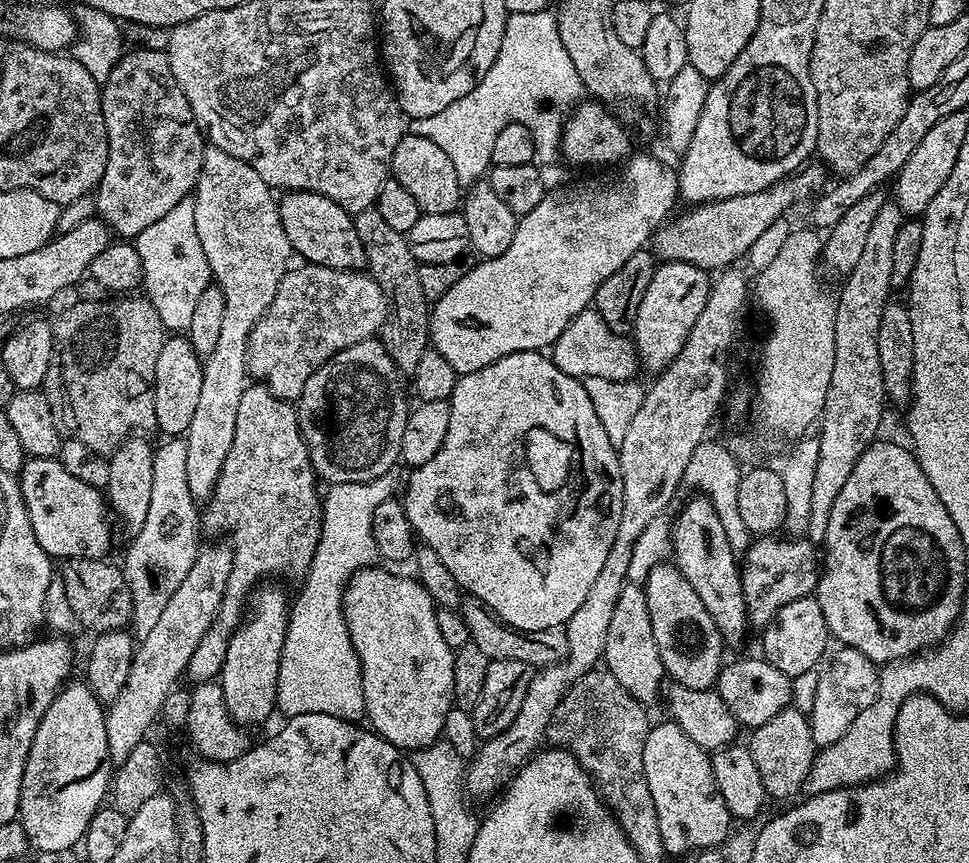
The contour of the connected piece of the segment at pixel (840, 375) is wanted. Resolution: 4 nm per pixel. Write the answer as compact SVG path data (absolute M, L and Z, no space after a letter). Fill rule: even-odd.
M885 202L870 225L858 263L854 270L843 277L844 289L838 292L834 318L834 354L827 373L829 376L826 376L828 389L824 410L818 421L820 445L810 490L810 518L806 536L813 542L823 541L834 498L838 498L858 458L878 436L876 431L880 428L880 415L886 405L882 366L878 362L878 322L882 322L882 310L890 298L892 288L894 237L898 235L905 219L904 211L895 202Z

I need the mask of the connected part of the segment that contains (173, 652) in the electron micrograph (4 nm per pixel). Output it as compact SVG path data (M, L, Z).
M212 542L209 548L204 546L199 549L189 574L163 608L159 621L152 627L150 634L143 636L135 645L130 674L118 698L114 698L114 702L107 705L104 718L106 742L108 758L113 765L126 762L130 750L145 743L147 736L144 735L151 730L152 719L155 716L157 719L163 713L169 692L181 683L182 677L187 673L190 654L194 654L198 642L202 642L202 634L206 634L206 630L216 620L232 573L231 543L216 543L220 542Z

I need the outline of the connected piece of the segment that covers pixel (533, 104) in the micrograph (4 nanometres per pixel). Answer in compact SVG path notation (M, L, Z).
M548 10L538 14L511 14L502 34L498 58L474 90L458 98L458 102L450 102L446 110L430 114L430 118L411 121L410 128L415 135L430 138L430 142L438 145L449 156L461 185L468 186L477 179L476 143L480 132L495 133L496 112L504 112L503 119L507 123L521 124L531 130L536 155L544 165L558 156L564 121L584 95L578 70L574 70L574 62L570 62L570 54L566 54L566 46L562 46L562 38L558 38L555 15Z

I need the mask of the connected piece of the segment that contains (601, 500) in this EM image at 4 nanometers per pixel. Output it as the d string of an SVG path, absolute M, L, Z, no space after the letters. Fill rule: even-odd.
M543 351L515 352L506 358L498 358L498 362L494 362L482 370L463 373L457 379L452 391L452 399L448 401L448 405L450 406L450 430L446 430L446 438L442 442L438 454L434 454L434 458L430 458L430 462L411 469L407 473L409 475L408 489L405 490L404 496L402 492L402 503L406 510L406 518L410 518L412 531L427 547L434 550L434 554L438 554L438 558L442 558L442 562L446 562L446 570L450 570L450 574L454 574L454 578L460 583L461 589L465 593L476 596L486 607L492 609L500 619L506 621L511 628L516 628L519 632L526 633L534 630L546 630L547 628L564 628L569 618L574 614L574 610L578 610L578 606L582 606L582 602L586 598L586 593L590 591L592 583L597 580L598 574L602 570L602 565L605 564L606 558L610 554L610 546L614 546L614 534L618 534L618 518L622 518L622 466L620 465L620 453L612 445L610 438L606 438L606 429L602 427L602 422L598 422L598 413L594 411L594 405L590 402L590 394L586 394L583 383L577 377L558 370L555 362L545 355Z

